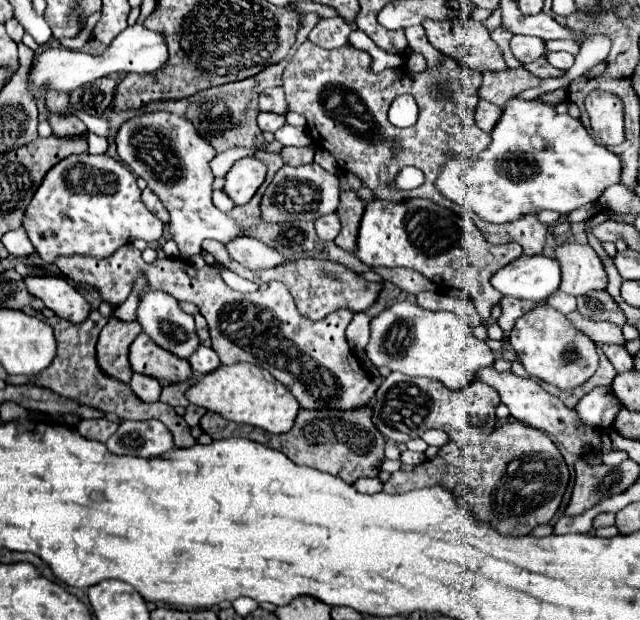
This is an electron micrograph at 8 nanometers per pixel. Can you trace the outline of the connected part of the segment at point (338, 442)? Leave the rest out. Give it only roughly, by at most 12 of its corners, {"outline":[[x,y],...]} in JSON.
{"outline":[[371,408],[301,410],[287,434],[201,418],[213,440],[243,436],[355,484],[377,476]]}

